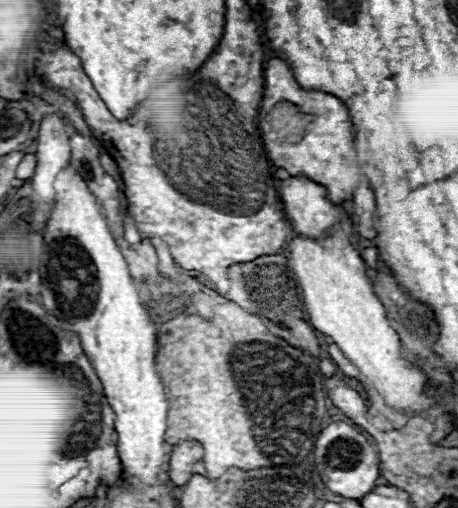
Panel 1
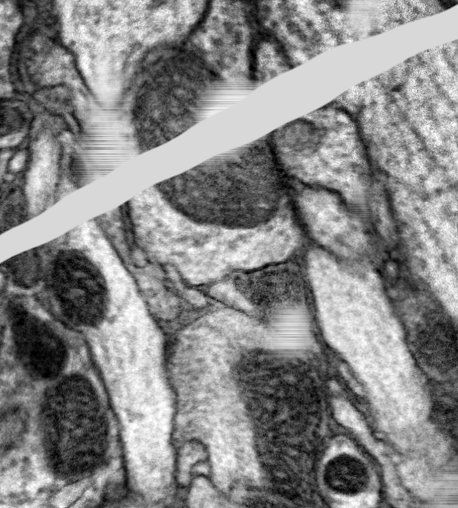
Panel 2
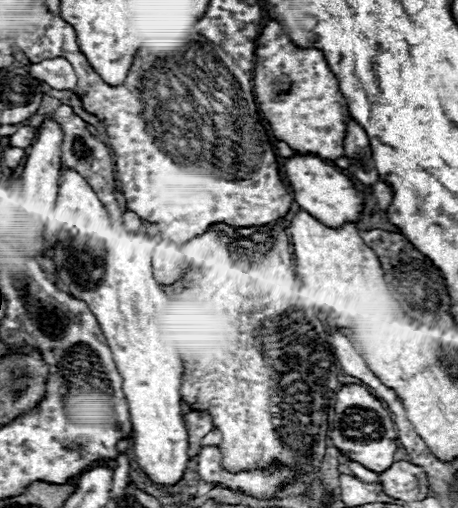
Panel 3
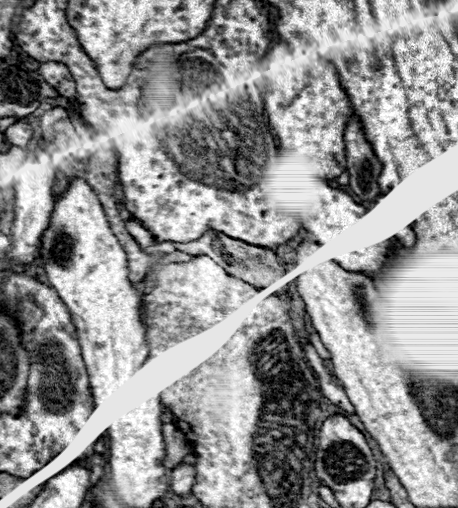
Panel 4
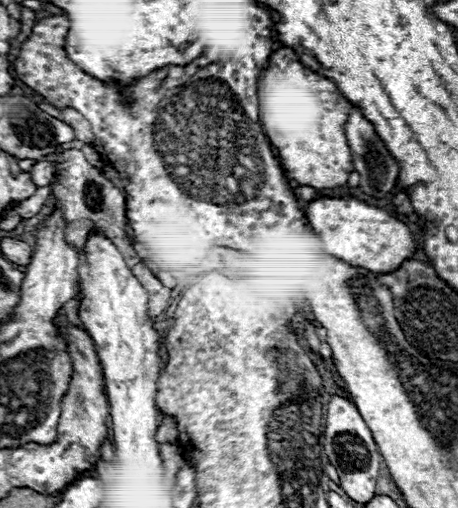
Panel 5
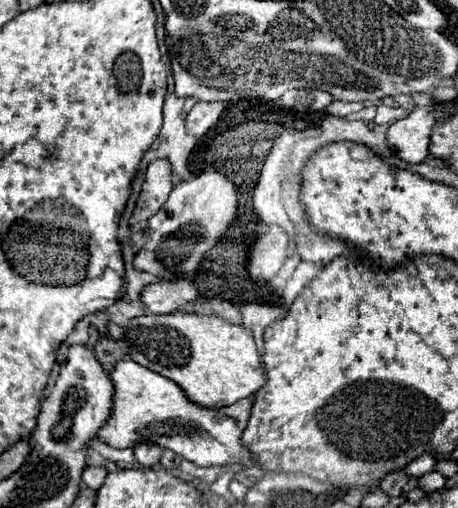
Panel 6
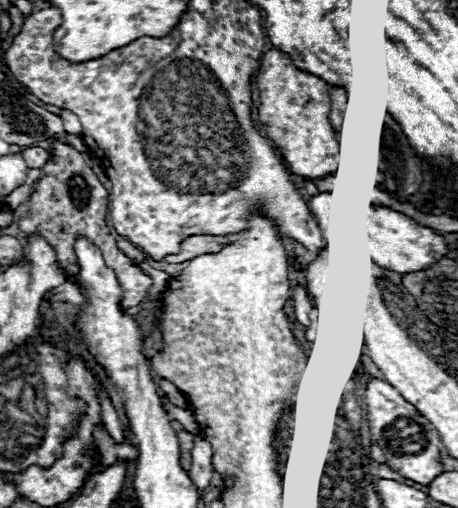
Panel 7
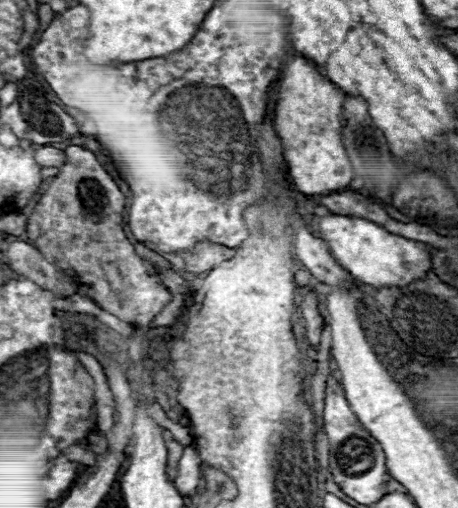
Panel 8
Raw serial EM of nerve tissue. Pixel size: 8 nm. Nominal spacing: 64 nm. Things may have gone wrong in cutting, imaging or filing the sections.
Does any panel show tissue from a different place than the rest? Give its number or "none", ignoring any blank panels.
6

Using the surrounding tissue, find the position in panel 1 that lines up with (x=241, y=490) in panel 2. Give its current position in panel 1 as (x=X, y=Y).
(x=238, y=482)

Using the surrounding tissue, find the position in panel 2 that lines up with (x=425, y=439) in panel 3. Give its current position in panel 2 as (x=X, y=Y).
(x=412, y=494)

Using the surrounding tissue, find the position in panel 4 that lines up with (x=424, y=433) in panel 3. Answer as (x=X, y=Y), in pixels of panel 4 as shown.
(x=402, y=472)

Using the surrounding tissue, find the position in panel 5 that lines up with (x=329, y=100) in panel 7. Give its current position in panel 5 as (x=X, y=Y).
(x=343, y=108)

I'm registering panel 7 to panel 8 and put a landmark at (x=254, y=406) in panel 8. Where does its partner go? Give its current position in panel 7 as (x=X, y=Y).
(x=254, y=394)

